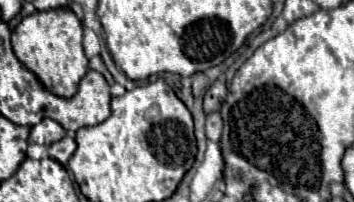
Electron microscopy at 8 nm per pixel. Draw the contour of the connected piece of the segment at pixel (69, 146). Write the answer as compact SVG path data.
M66 135L64 139L60 139L60 141L56 141L56 143L52 143L52 145L48 147L48 157L60 161L60 163L66 167L66 165L68 165L68 159L72 157L74 151L76 151L76 141Z

